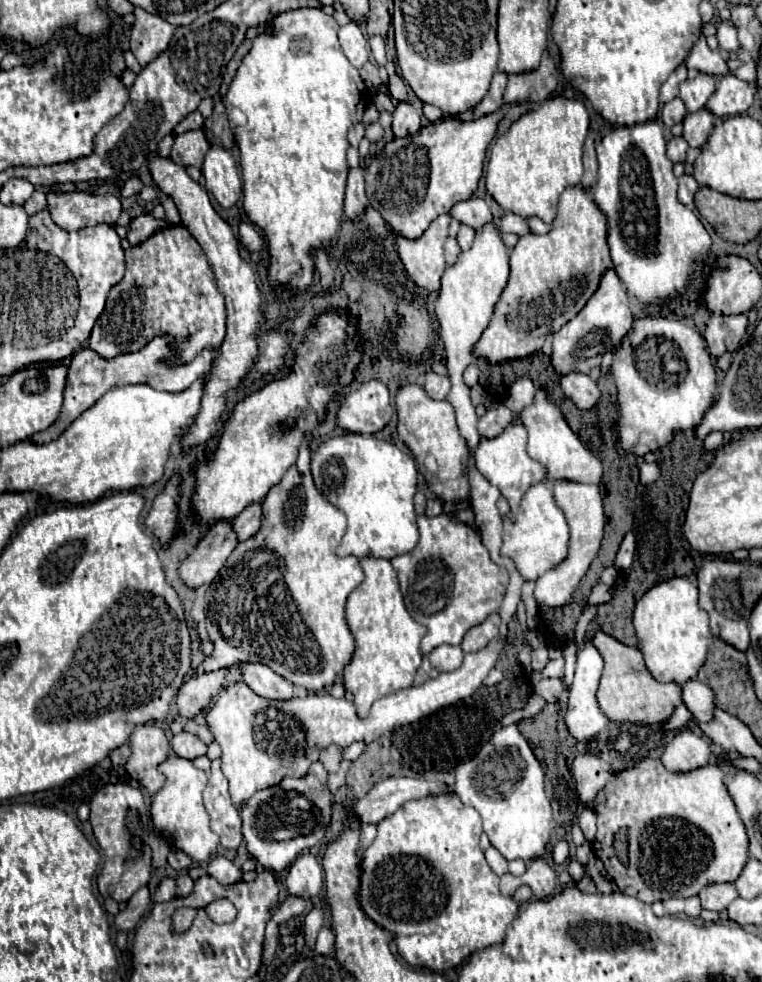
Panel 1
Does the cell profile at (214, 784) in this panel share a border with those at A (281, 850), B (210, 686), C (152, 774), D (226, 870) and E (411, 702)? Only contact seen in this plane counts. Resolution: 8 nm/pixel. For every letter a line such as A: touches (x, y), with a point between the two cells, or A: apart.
A: touches (241, 826)
B: apart
C: apart
D: touches (208, 813)
E: touches (227, 785)

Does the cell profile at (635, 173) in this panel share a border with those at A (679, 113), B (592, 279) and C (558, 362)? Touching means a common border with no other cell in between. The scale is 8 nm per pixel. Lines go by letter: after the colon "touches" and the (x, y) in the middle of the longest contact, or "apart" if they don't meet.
A: touches (661, 124)
B: touches (608, 226)
C: touches (622, 283)

